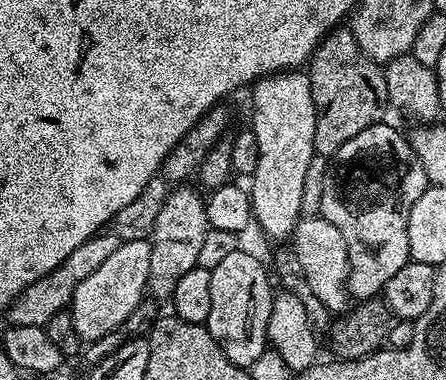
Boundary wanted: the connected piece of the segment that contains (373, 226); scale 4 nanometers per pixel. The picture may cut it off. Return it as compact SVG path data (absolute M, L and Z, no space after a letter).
M386 121L377 123L364 129L364 133L356 133L352 141L344 141L344 145L340 145L340 149L333 155L326 173L320 215L321 218L332 221L332 225L336 225L336 229L340 229L340 234L344 237L350 262L346 287L358 301L381 296L394 274L411 262L408 213L412 213L412 205L420 201L420 193L424 193L428 186L424 165L420 165L416 153L410 148L409 138L388 124Z

